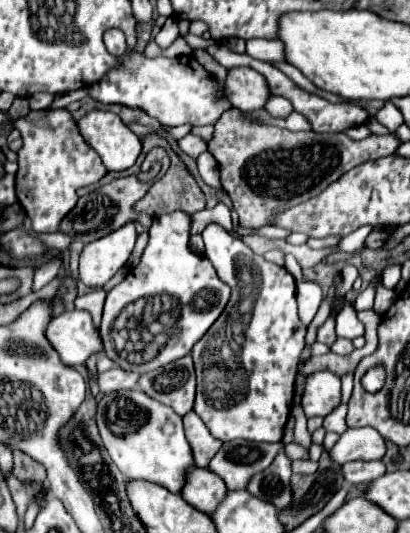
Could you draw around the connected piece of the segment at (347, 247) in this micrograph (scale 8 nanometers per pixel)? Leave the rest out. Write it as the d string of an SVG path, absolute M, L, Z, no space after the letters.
M363 226L363 228L351 232L349 236L341 238L339 244L335 246L335 252L341 252L341 254L357 254L357 252L361 252L363 246L365 246L365 238L369 236L371 230L373 230L371 226Z

